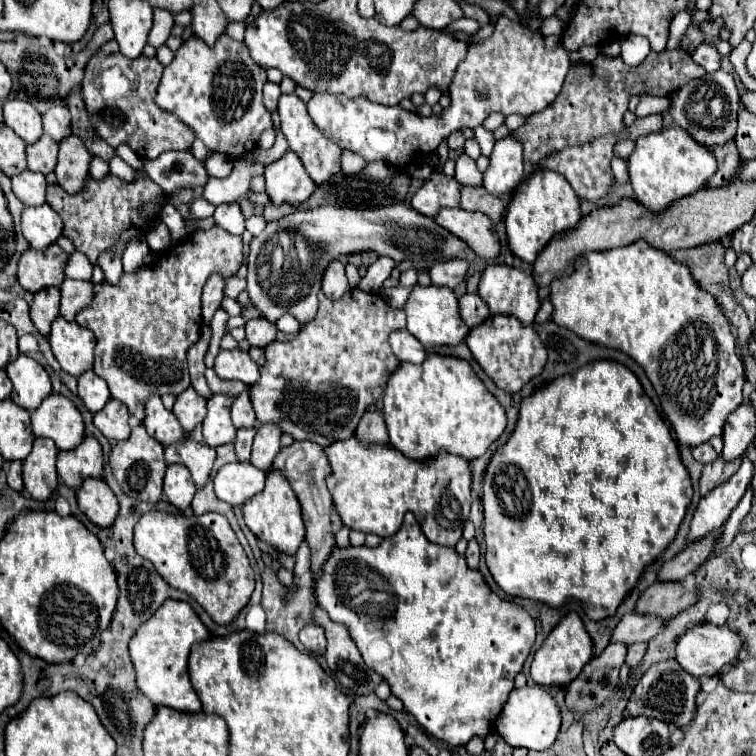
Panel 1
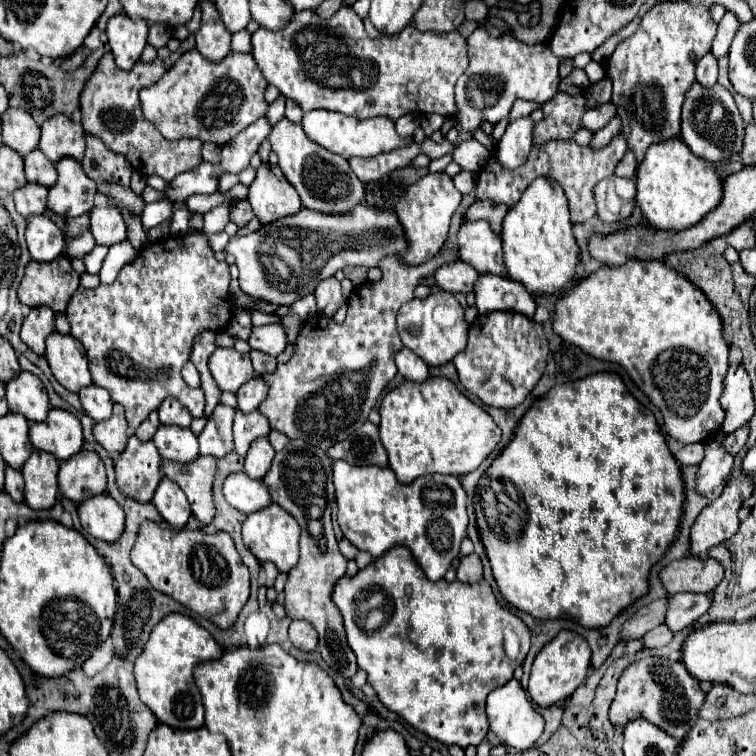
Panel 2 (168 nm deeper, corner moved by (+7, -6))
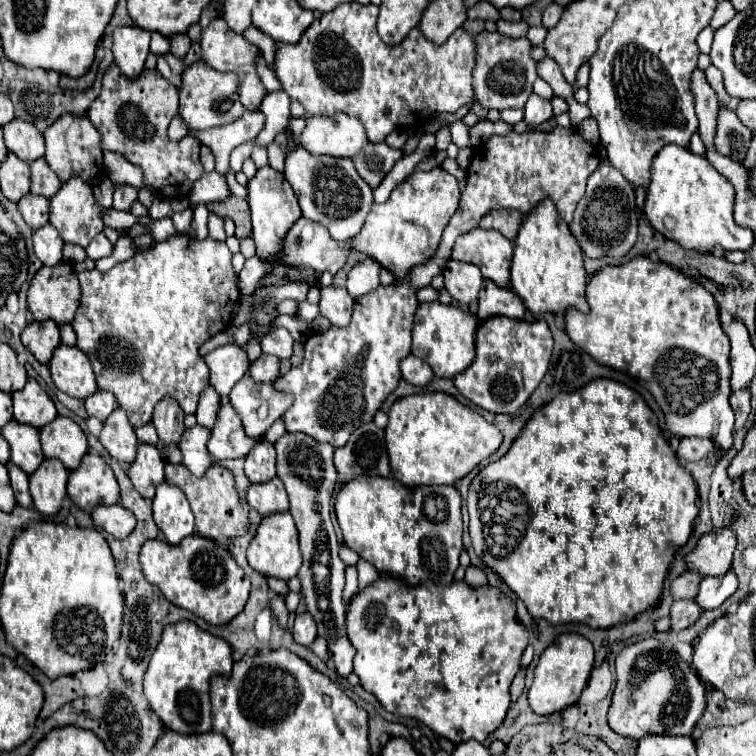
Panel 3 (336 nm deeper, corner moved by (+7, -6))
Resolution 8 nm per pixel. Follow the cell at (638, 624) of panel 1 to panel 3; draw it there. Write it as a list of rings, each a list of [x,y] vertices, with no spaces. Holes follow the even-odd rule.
[[[730,570],[728,574],[720,576],[720,578],[702,580],[694,602],[698,604],[698,608],[702,612],[714,610],[714,608],[720,608],[736,592],[736,588],[738,588],[738,580],[736,580],[734,572]]]

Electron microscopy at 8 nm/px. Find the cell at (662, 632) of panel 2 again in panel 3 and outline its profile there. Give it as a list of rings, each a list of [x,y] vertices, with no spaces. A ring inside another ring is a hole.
[[[678,600],[672,604],[670,608],[670,630],[684,630],[688,626],[692,626],[700,616],[700,608],[696,608],[694,600]]]

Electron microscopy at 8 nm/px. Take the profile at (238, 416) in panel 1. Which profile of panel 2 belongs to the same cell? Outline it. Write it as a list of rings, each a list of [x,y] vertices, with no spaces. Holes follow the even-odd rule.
[[[254,374],[252,380],[248,380],[248,384],[244,384],[244,388],[240,388],[236,392],[238,398],[238,408],[244,412],[250,412],[254,408],[258,408],[258,404],[268,396],[268,384],[264,384],[264,378]]]

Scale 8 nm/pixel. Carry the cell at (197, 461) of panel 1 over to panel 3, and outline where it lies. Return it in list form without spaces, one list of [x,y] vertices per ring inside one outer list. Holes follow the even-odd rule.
[[[166,464],[166,482],[178,486],[186,494],[190,508],[194,512],[196,528],[198,528],[200,536],[226,544],[230,538],[242,536],[244,530],[248,528],[248,520],[240,506],[240,498],[234,488],[232,474],[226,468],[222,468],[220,464],[212,464],[202,478],[188,472],[188,468],[184,468],[184,464]]]

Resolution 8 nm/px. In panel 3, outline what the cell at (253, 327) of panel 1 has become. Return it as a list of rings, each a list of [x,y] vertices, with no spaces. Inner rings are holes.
[[[278,328],[278,330],[268,332],[266,336],[262,336],[260,346],[262,346],[264,354],[274,354],[278,358],[290,358],[292,356],[294,338],[286,328]]]

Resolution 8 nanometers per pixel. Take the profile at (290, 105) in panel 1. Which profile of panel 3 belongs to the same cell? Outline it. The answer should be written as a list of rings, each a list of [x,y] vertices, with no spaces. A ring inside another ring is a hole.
[[[296,144],[286,150],[286,166],[284,176],[294,188],[302,216],[314,222],[324,224],[330,230],[334,240],[348,240],[356,236],[374,204],[372,188],[360,180],[352,158],[334,158],[334,156],[316,156],[308,152],[304,146]]]

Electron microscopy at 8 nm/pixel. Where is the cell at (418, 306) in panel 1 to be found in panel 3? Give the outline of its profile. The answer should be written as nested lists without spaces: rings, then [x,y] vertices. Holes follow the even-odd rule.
[[[438,300],[422,302],[414,314],[412,354],[428,362],[436,376],[454,378],[458,372],[468,368],[468,364],[474,360],[476,328],[478,328],[476,318],[452,304],[442,304]]]

